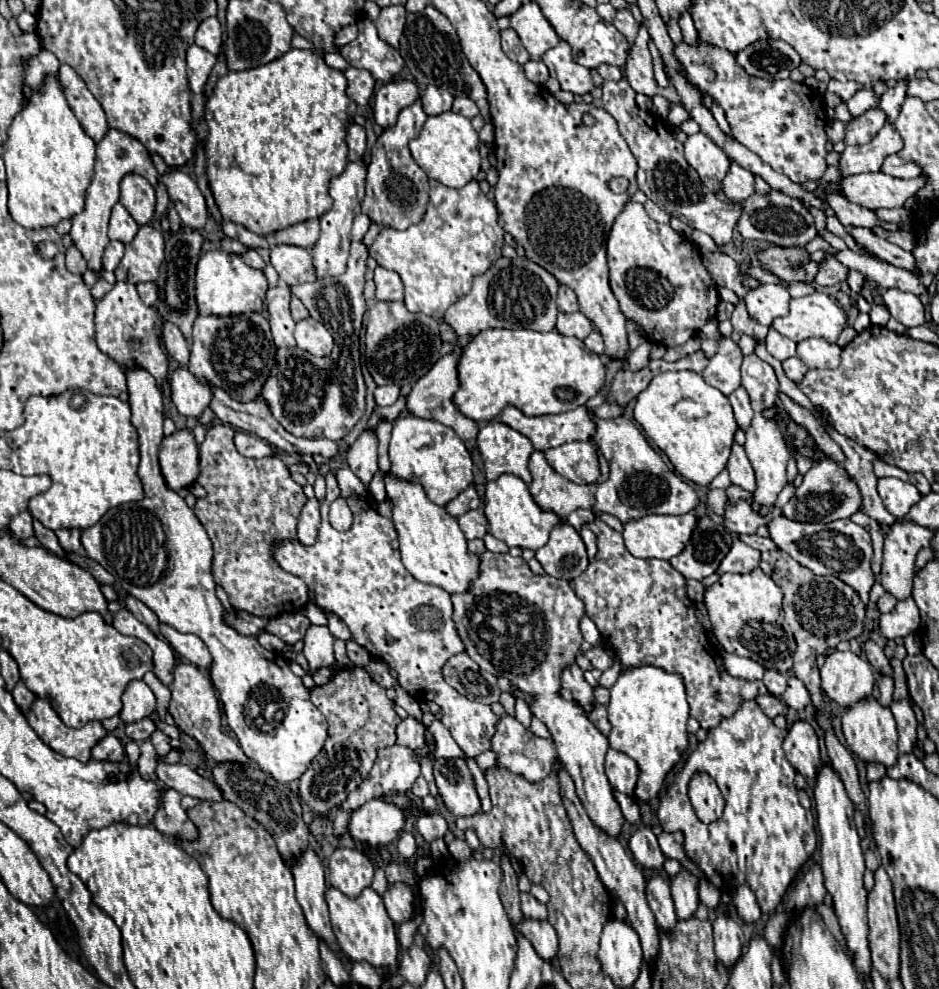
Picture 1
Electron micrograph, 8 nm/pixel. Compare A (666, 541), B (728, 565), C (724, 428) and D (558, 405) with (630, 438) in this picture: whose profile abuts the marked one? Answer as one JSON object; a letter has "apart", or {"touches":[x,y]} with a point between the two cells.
{"A":{"touches":[658,514]},"B":"apart","C":{"touches":[685,479]},"D":"apart"}

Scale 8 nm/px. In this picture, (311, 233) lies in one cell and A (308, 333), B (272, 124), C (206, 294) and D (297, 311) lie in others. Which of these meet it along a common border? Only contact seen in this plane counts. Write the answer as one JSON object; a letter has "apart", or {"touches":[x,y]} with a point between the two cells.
{"A":"apart","B":{"touches":[293,224]},"C":"apart","D":"apart"}

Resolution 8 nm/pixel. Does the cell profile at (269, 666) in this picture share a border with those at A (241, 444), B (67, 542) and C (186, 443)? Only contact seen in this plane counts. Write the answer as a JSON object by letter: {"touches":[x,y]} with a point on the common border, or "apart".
{"A":"apart","B":{"touches":[81,542]},"C":{"touches":[160,471]}}

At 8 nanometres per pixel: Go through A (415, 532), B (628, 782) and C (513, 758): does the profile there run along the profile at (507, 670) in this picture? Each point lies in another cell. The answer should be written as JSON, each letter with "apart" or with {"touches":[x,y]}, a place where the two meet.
{"A":{"touches":[473,580]},"B":{"touches":[604,769]},"C":{"touches":[555,748]}}

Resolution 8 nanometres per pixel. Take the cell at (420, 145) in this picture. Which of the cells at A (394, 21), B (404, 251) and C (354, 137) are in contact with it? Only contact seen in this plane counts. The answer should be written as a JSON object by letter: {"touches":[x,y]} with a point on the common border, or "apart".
{"A":"apart","B":{"touches":[448,185]},"C":"apart"}

